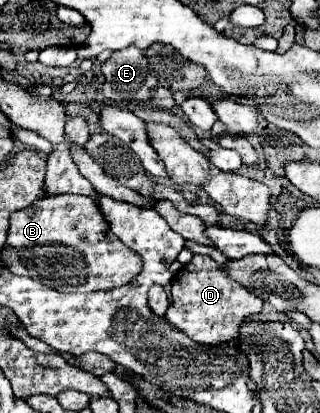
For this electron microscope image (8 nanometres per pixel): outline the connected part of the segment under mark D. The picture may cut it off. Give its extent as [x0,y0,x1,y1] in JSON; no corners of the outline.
[166,255,264,345]

